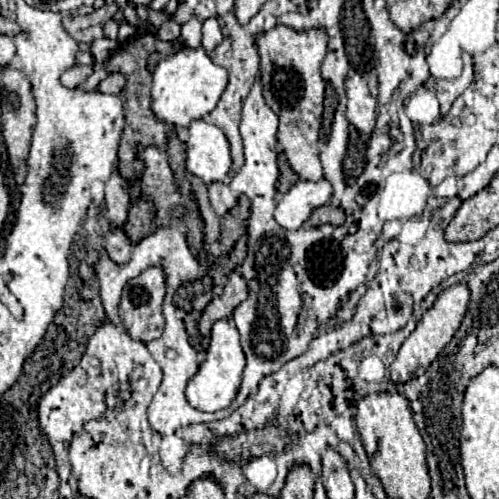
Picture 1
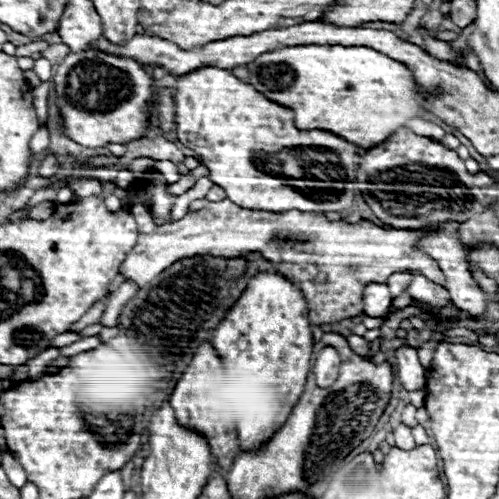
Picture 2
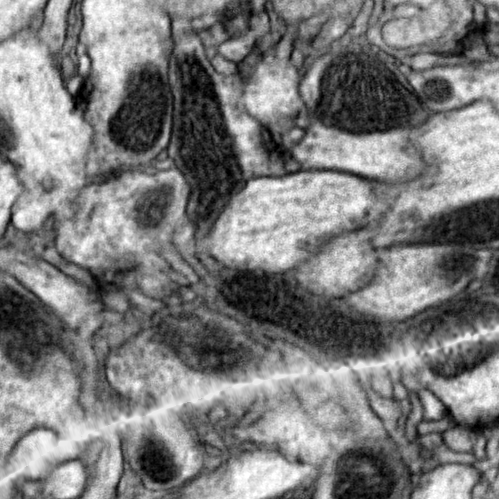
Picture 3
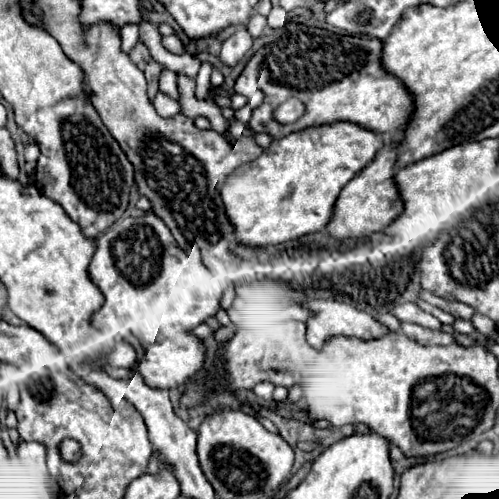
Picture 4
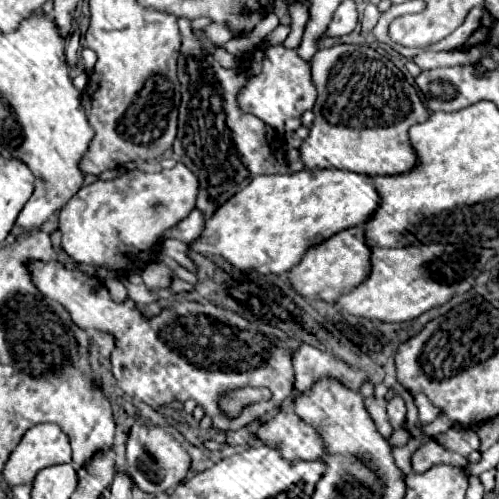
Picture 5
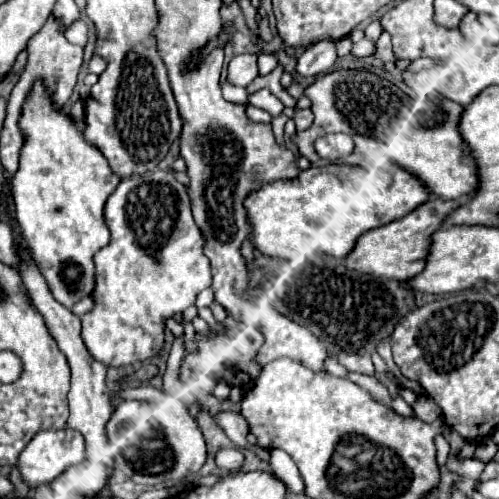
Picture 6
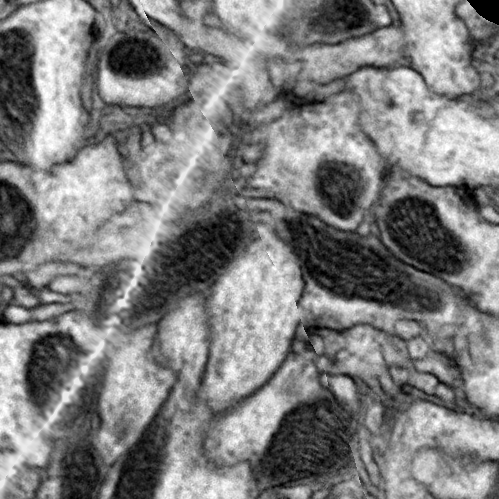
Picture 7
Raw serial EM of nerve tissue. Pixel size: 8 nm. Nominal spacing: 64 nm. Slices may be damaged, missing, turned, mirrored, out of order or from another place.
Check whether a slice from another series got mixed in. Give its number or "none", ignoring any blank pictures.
1

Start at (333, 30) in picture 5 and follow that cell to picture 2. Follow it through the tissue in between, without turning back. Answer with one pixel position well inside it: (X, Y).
(412, 377)

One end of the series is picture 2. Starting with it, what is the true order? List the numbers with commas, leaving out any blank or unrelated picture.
2, 6, 4, 7, 3, 5

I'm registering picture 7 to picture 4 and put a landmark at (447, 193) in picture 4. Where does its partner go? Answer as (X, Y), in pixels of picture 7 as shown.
(117, 405)

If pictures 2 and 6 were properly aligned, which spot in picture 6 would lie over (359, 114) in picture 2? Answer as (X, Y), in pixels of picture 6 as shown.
(83, 189)

